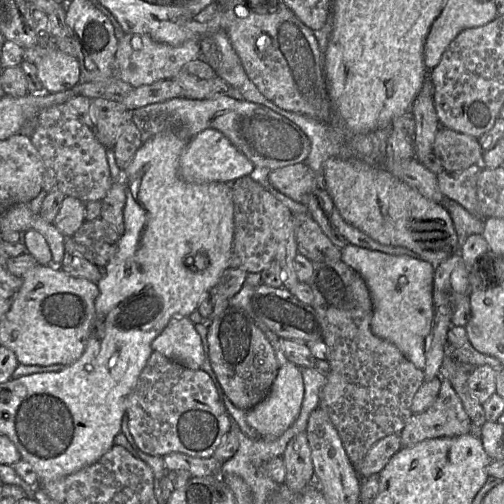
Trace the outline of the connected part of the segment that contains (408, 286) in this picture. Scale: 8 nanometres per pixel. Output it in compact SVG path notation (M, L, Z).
M348 243L341 249L341 260L365 281L373 304L372 333L392 344L424 371L426 337L433 322L433 276L435 267L408 255L391 255Z

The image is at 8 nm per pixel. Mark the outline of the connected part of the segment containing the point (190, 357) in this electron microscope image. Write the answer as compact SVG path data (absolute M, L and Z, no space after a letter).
M189 317L170 320L164 330L152 341L152 350L176 360L185 367L198 370L204 361L199 333Z

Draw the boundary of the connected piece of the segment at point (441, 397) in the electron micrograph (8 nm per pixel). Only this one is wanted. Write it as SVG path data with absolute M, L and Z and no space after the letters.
M442 379L435 403L425 412L412 414L400 433L401 446L411 447L427 439L469 434L471 420L451 382Z

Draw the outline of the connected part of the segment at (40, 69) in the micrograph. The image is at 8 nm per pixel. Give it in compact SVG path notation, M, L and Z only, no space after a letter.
M52 43L48 46L48 52L34 63L38 77L49 93L66 92L81 83L78 58L60 51Z

